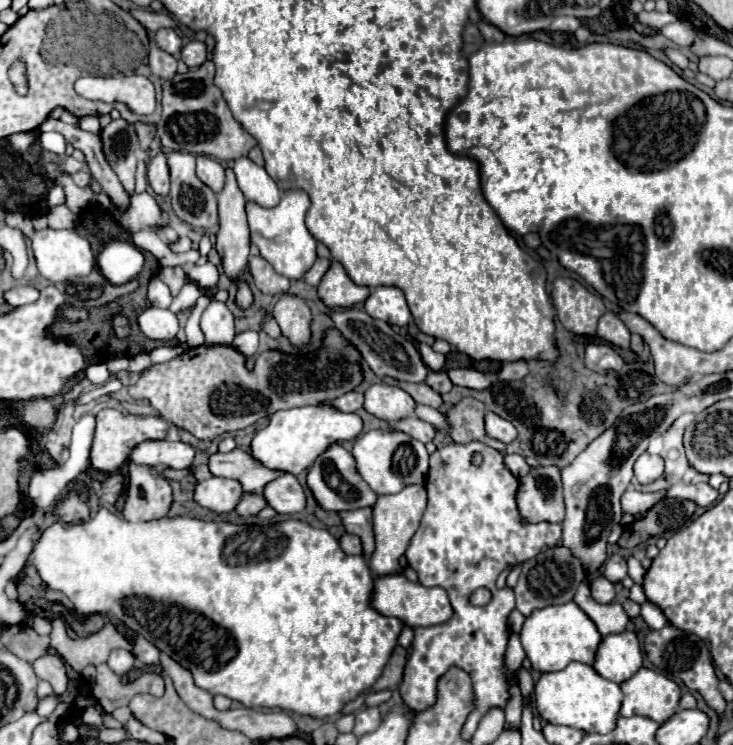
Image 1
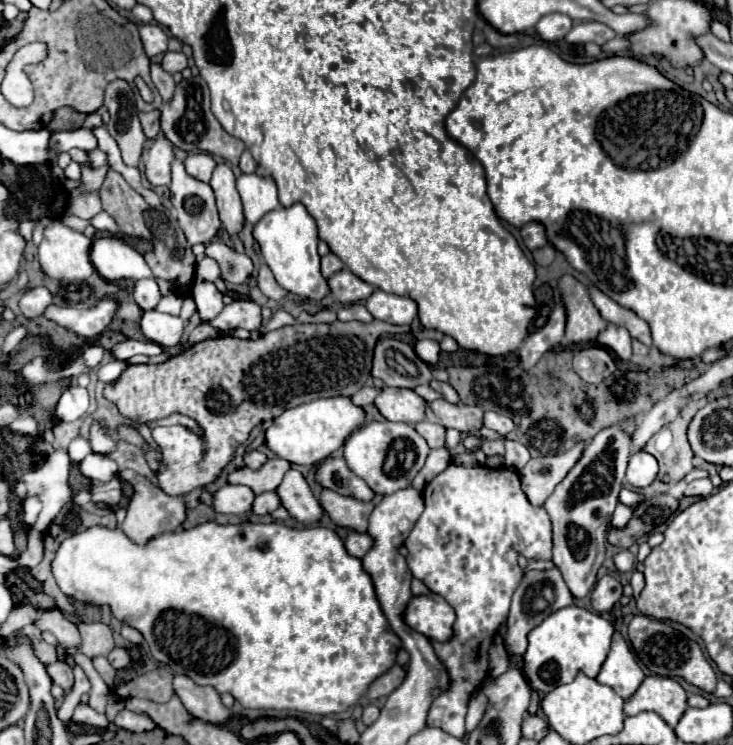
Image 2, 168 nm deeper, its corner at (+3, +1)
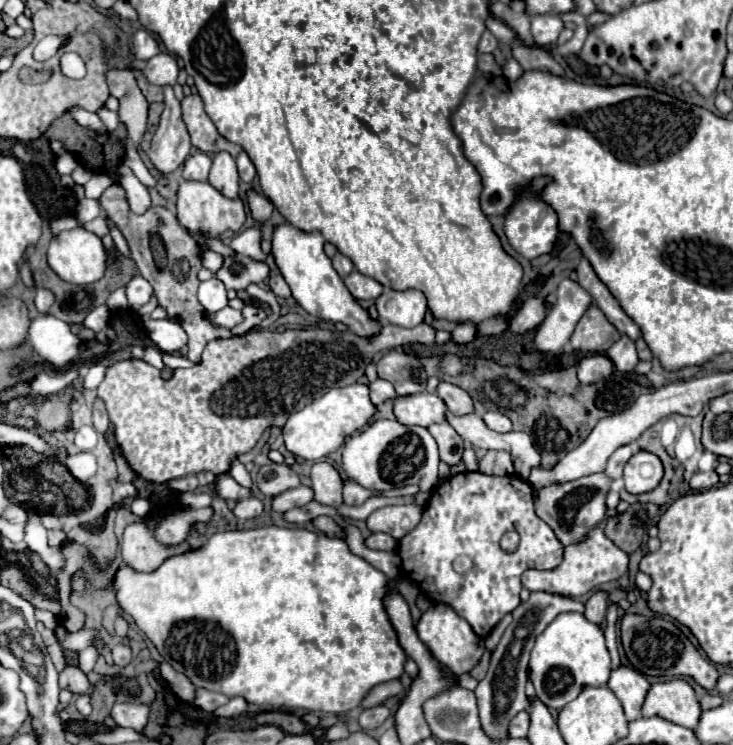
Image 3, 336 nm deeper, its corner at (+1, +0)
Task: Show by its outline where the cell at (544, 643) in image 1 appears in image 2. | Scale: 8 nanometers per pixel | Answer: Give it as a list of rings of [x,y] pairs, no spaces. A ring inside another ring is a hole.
[[[569,605],[551,613],[541,625],[531,629],[531,633],[527,635],[529,647],[523,659],[525,659],[525,677],[529,685],[535,691],[549,693],[557,685],[573,681],[577,671],[583,671],[587,677],[597,677],[611,647],[613,631],[615,629],[607,619],[577,605]]]

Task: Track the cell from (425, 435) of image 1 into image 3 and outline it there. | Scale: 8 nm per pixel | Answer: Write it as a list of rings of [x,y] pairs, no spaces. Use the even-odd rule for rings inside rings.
[[[441,422],[441,424],[431,424],[429,426],[431,436],[437,440],[439,444],[439,454],[441,460],[447,466],[455,466],[463,460],[463,450],[465,450],[465,440],[453,430],[451,424]]]

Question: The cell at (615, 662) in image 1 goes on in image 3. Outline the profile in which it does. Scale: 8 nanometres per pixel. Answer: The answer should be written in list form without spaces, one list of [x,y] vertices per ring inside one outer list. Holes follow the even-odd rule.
[[[617,668],[611,672],[609,688],[615,692],[615,696],[621,700],[627,720],[637,720],[641,716],[641,704],[645,702],[647,690],[651,684],[633,668]]]

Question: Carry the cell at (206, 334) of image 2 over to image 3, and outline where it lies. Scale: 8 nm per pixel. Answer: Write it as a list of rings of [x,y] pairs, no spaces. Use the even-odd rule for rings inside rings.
[[[111,184],[103,196],[101,196],[101,208],[105,210],[105,214],[117,224],[117,228],[121,230],[121,234],[125,236],[129,248],[131,248],[131,258],[137,264],[139,274],[151,282],[153,290],[155,290],[155,298],[157,304],[167,312],[169,320],[179,320],[183,316],[183,328],[187,330],[189,336],[189,352],[187,358],[191,362],[199,362],[201,360],[201,352],[205,348],[205,344],[213,338],[231,338],[231,330],[227,328],[219,328],[215,326],[205,308],[201,308],[199,300],[197,300],[197,288],[199,288],[199,280],[197,280],[197,272],[201,270],[201,246],[179,226],[177,218],[167,210],[167,208],[155,208],[149,210],[145,216],[135,216],[129,210],[129,204],[125,202],[125,190],[119,184]],[[151,234],[159,234],[165,242],[167,248],[167,258],[169,258],[169,268],[167,274],[159,274],[153,256],[151,256],[151,248],[149,248],[149,236]]]

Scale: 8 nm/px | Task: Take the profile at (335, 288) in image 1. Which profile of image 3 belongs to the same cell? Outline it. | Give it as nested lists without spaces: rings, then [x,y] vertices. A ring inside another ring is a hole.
[[[353,270],[347,278],[345,278],[345,286],[349,288],[349,292],[357,298],[357,300],[375,300],[377,296],[381,296],[383,292],[383,286],[369,278],[369,276],[363,276],[361,272]]]

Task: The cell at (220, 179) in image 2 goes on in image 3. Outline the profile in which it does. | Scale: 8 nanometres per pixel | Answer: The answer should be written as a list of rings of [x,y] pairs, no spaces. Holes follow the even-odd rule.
[[[217,152],[213,156],[213,166],[209,172],[209,184],[217,188],[227,198],[237,198],[239,194],[239,174],[235,158],[227,152]]]

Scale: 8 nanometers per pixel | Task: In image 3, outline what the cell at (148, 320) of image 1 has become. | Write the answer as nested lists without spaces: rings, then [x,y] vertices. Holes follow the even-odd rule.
[[[145,320],[145,330],[149,338],[155,342],[155,346],[161,352],[173,354],[179,352],[187,344],[185,330],[169,320]]]

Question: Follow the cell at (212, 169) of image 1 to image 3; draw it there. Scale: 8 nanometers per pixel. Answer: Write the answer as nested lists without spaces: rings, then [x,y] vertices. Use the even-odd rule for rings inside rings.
[[[197,152],[189,156],[183,164],[183,178],[185,180],[201,180],[205,182],[211,170],[211,156],[205,152]]]

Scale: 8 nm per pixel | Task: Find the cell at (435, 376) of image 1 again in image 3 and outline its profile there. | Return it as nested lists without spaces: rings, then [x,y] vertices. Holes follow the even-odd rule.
[[[441,382],[437,386],[437,394],[445,400],[449,412],[453,412],[455,416],[465,416],[465,414],[473,412],[473,400],[459,386],[449,384],[449,382]]]

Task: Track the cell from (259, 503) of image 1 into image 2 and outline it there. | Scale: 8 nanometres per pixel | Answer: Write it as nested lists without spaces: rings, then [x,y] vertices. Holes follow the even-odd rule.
[[[269,491],[269,493],[263,493],[263,495],[257,495],[257,497],[255,497],[255,503],[253,503],[253,507],[251,507],[251,513],[255,513],[255,515],[265,515],[265,513],[275,511],[279,505],[281,505],[279,497],[277,497],[273,491]]]

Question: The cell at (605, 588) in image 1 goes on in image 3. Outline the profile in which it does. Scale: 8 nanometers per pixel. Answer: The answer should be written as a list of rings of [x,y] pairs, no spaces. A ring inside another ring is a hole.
[[[603,592],[593,594],[593,596],[587,600],[587,604],[585,604],[585,618],[587,618],[589,622],[601,626],[603,620],[605,620],[607,604],[609,604],[609,602],[607,602],[607,594],[603,594]]]

